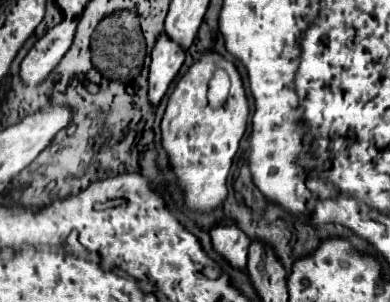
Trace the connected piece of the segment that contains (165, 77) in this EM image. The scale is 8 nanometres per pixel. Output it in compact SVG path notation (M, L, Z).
M166 32L156 38L152 48L152 64L150 64L150 90L148 98L152 104L158 104L160 98L166 94L170 82L178 74L180 66L184 64L184 48L172 42Z

